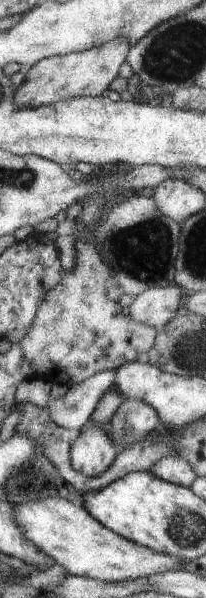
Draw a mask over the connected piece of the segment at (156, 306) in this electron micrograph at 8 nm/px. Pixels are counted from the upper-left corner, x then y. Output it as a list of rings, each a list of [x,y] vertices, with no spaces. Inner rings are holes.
[[[174,283],[166,287],[149,287],[134,296],[128,313],[138,323],[160,328],[180,313],[177,310],[181,310],[184,298]]]

